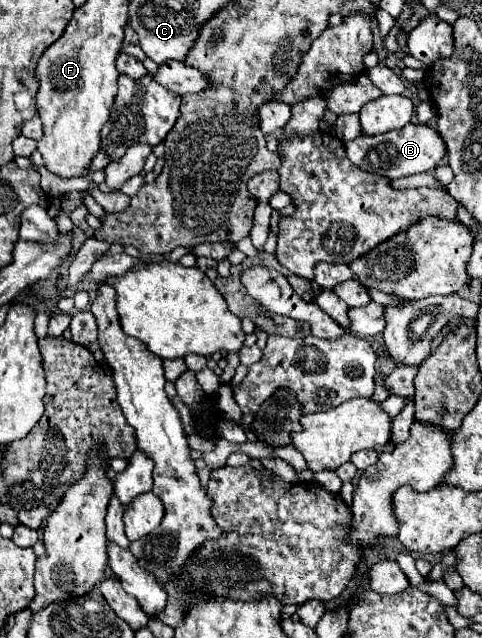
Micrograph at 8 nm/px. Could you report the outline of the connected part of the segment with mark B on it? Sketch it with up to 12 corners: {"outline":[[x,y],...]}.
{"outline":[[409,123],[345,143],[361,169],[389,179],[435,169],[447,145]]}

